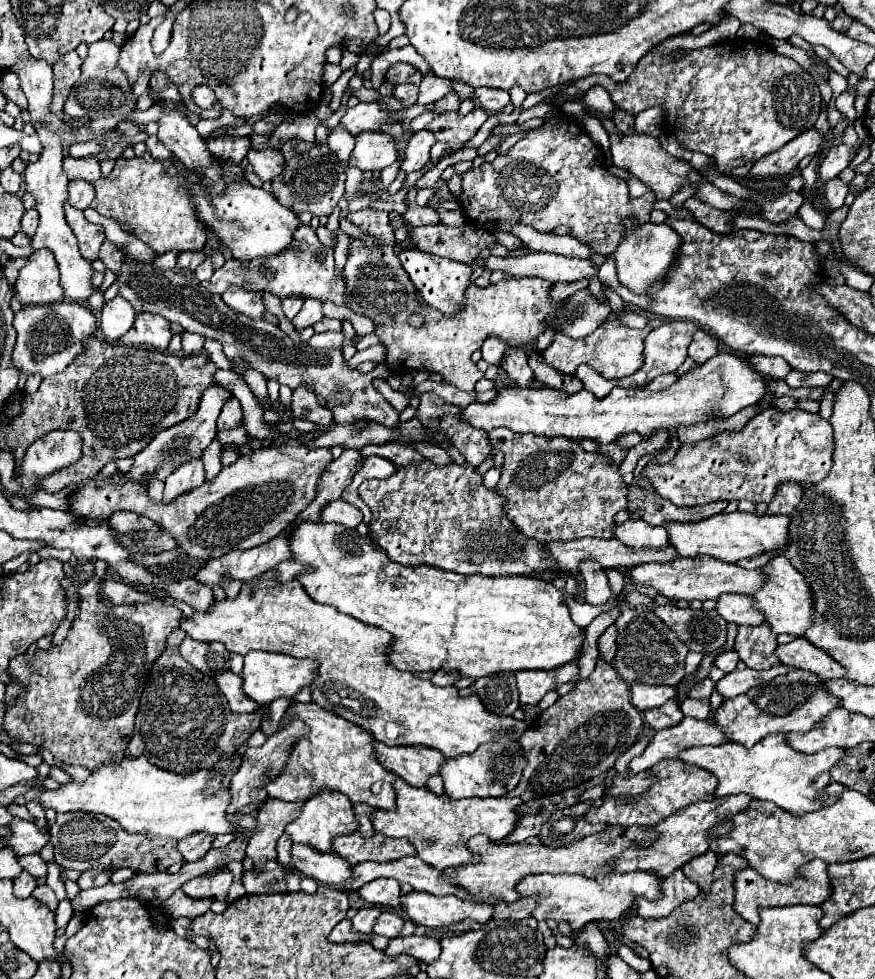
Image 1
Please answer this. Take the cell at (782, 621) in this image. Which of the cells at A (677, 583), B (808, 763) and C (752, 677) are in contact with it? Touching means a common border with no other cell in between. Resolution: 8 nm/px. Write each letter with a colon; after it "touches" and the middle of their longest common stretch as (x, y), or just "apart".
A: touches (763, 581)
B: apart
C: apart

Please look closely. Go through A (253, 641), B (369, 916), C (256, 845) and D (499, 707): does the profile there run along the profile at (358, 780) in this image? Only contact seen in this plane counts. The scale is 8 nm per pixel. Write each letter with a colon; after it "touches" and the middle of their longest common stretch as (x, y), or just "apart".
A: touches (345, 719)
B: apart
C: touches (285, 800)
D: apart

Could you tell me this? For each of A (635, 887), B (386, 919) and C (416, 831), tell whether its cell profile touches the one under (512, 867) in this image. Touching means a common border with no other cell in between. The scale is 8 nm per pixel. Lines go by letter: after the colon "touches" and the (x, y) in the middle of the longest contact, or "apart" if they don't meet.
A: touches (555, 873)
B: apart
C: touches (470, 850)

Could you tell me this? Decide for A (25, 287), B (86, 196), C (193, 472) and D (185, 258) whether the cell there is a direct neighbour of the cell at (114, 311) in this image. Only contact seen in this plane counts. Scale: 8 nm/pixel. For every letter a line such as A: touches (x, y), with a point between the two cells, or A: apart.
A: apart
B: apart
C: apart
D: apart

